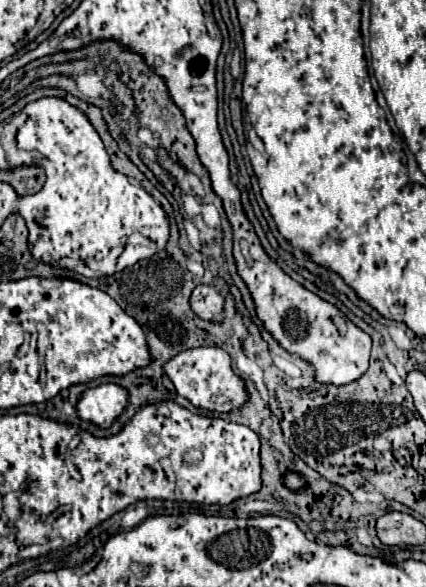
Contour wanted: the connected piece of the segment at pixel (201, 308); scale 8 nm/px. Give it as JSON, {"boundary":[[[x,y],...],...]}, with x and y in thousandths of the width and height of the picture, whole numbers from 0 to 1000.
{"boundary":[[[467,484],[467,487],[458,487],[453,497],[448,497],[448,504],[444,504],[448,528],[472,545],[486,545],[486,549],[500,549],[500,545],[519,542],[519,535],[523,535],[523,514],[528,514],[528,508],[495,484]]]}

